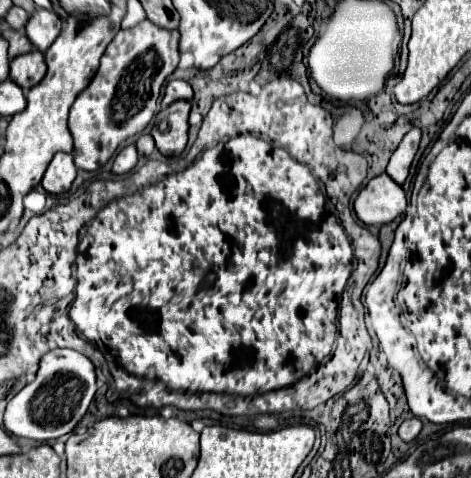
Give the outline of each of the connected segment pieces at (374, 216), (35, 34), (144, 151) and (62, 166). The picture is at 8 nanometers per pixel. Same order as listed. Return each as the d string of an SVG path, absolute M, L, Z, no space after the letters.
M388 174L372 178L354 200L354 212L366 226L388 224L402 216L404 210L406 194Z
M36 10L26 22L26 36L40 52L46 52L58 34L60 18L52 10Z
M144 134L144 136L140 136L140 138L136 140L136 150L138 150L140 156L150 156L154 148L156 148L156 146L154 146L154 140L152 140L150 134Z
M58 152L54 154L42 178L42 188L50 194L62 194L70 190L74 178L76 178L76 166L72 162L72 156L66 152Z

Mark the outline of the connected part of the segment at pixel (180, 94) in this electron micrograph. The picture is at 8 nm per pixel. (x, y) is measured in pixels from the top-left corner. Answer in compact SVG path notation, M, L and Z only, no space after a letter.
M172 80L172 82L168 82L168 86L164 90L162 106L170 106L176 100L192 100L192 96L194 96L194 92L192 92L192 86L188 86L188 82Z

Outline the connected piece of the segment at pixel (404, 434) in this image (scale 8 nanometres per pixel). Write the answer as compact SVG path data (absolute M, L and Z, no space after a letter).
M412 418L412 420L404 420L402 422L398 434L400 434L400 438L404 442L412 442L420 434L420 430L422 430L422 422L418 418Z

